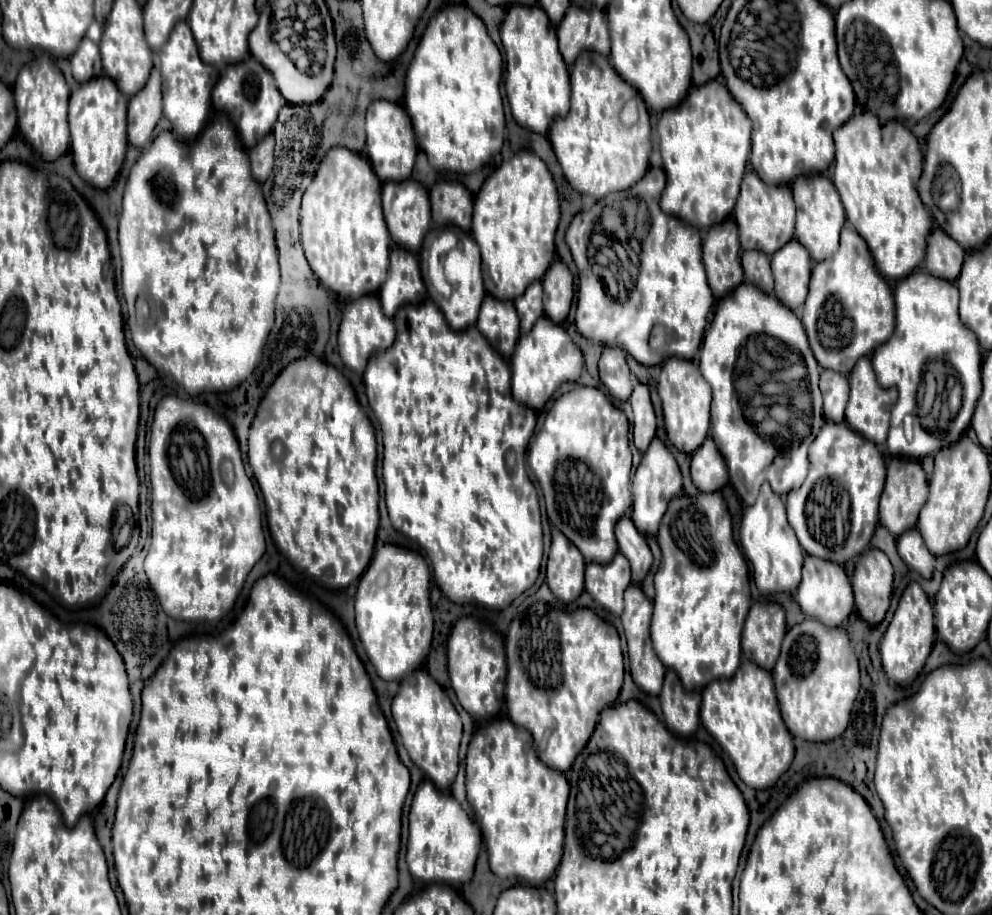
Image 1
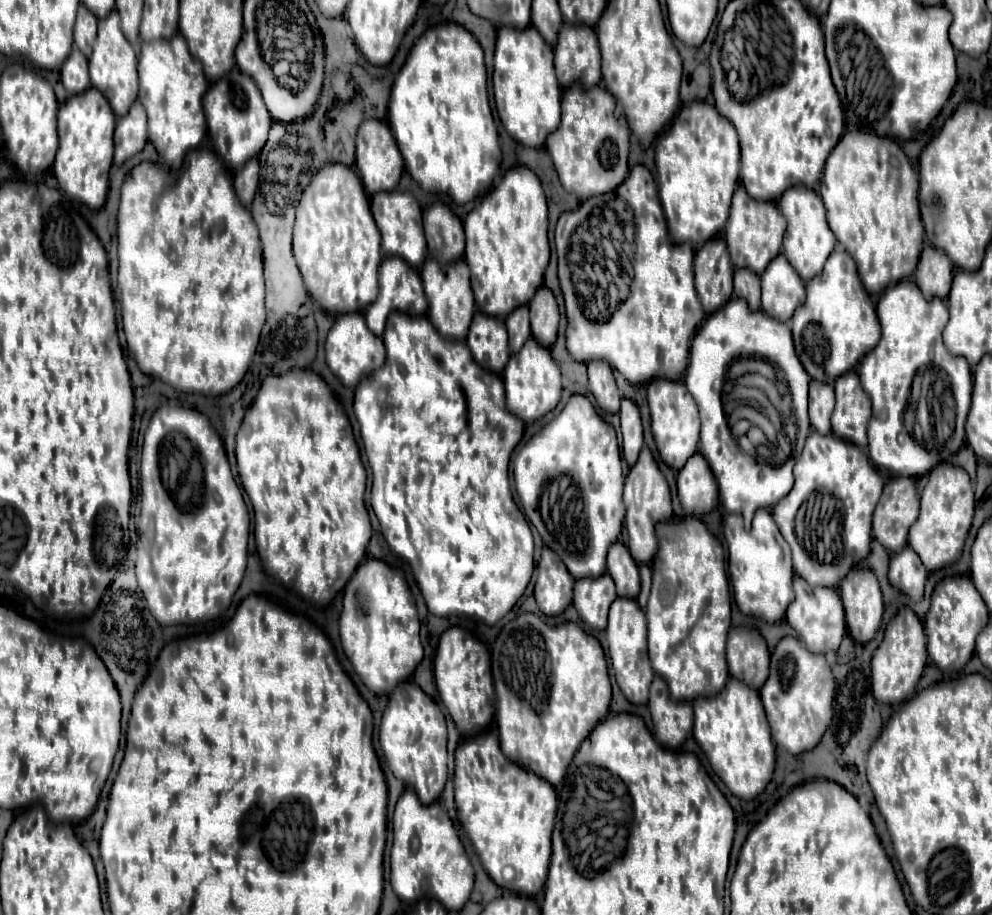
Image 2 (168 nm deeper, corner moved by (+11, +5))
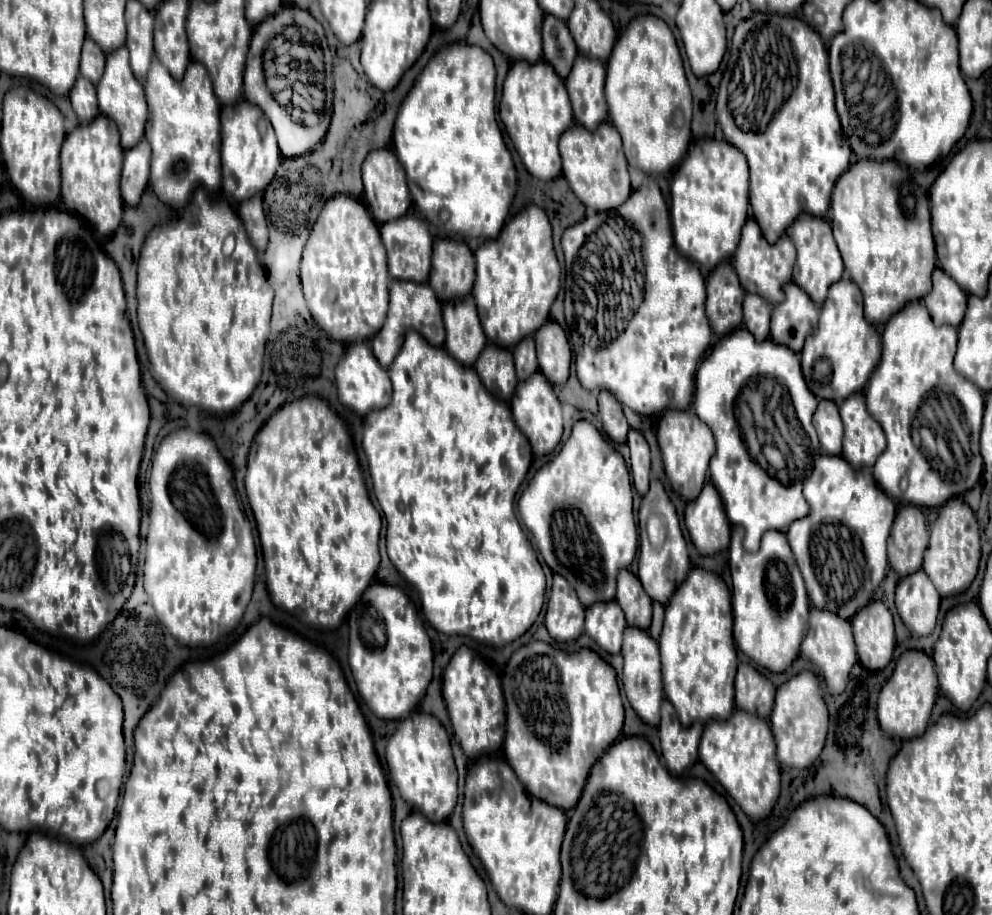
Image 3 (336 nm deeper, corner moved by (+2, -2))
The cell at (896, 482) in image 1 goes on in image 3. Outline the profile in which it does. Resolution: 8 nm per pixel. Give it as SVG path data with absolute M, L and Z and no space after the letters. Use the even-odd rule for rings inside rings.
M900 505L888 541L888 559L892 569L900 577L918 571L926 547L928 527L922 509L918 509L918 505Z

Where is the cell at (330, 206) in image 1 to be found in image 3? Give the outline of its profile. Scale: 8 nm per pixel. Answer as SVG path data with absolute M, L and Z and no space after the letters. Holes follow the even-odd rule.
M340 193L324 203L310 231L308 243L304 247L300 279L314 321L320 325L320 329L328 333L330 339L354 343L354 341L368 341L378 333L378 329L386 319L390 273L386 269L386 249L382 249L382 237L378 233L378 225L374 225L374 219L370 217L362 201L358 201L352 195Z

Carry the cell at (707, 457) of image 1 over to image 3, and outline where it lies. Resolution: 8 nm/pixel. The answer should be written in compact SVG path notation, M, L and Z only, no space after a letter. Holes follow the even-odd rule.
M710 481L704 483L702 493L686 505L686 529L702 555L722 551L730 543L730 521L722 509L722 499Z

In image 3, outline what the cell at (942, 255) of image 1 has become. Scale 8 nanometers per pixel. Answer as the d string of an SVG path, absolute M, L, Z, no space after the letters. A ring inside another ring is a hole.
M934 269L932 273L932 291L924 297L924 305L928 307L934 325L952 325L958 327L962 323L968 293L942 269Z

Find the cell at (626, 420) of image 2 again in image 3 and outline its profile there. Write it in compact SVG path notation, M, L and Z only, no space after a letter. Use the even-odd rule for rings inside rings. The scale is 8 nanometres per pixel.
M630 429L628 445L630 445L630 469L632 469L634 487L640 495L644 495L648 491L648 481L650 481L650 447L644 435L636 429Z

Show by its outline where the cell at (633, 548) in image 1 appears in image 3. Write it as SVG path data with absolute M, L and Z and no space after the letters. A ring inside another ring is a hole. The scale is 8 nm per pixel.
M622 569L622 573L618 573L616 601L620 603L622 611L626 613L628 625L634 625L634 627L640 627L640 629L650 627L652 599L642 589L642 583L638 581L638 577L628 569Z

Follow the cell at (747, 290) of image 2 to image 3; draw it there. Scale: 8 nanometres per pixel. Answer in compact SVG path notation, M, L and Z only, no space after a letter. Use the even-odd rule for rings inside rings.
M746 293L746 301L744 301L744 327L758 341L764 341L768 337L770 313L772 313L772 305L764 297L760 297L756 293Z

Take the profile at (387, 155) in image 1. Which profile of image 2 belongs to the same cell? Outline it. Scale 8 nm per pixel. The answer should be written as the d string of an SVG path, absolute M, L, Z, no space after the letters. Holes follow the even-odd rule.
M365 120L357 132L357 174L365 186L369 196L379 192L393 192L403 174L401 152L397 150L397 142L393 142L393 134L389 134L389 126L381 120Z

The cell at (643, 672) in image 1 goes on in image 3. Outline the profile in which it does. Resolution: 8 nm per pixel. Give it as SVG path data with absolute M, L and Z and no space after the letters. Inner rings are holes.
M628 625L626 633L624 633L624 643L622 643L622 657L624 657L622 685L624 685L624 691L626 691L626 697L628 697L630 705L640 715L642 721L646 721L650 725L658 725L658 721L660 721L660 703L662 703L662 697L664 697L658 641L652 639L648 631Z

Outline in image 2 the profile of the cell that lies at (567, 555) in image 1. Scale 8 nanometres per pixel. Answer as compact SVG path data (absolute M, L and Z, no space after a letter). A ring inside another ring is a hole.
M549 548L543 550L541 562L537 566L537 582L535 582L535 600L545 616L559 616L573 600L573 578L557 554Z

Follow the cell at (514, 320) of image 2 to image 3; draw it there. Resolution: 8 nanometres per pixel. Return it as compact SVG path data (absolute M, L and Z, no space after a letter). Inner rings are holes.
M526 337L526 341L522 341L522 345L514 347L514 363L516 363L516 373L518 379L524 381L526 377L530 377L534 371L538 371L538 361L536 361L536 347L534 347L534 337Z

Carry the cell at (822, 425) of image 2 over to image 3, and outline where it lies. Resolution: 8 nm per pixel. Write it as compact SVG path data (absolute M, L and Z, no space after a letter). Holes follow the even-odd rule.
M820 399L814 413L814 427L822 451L828 455L838 455L842 451L842 419L838 417L838 405L834 405L834 401Z

